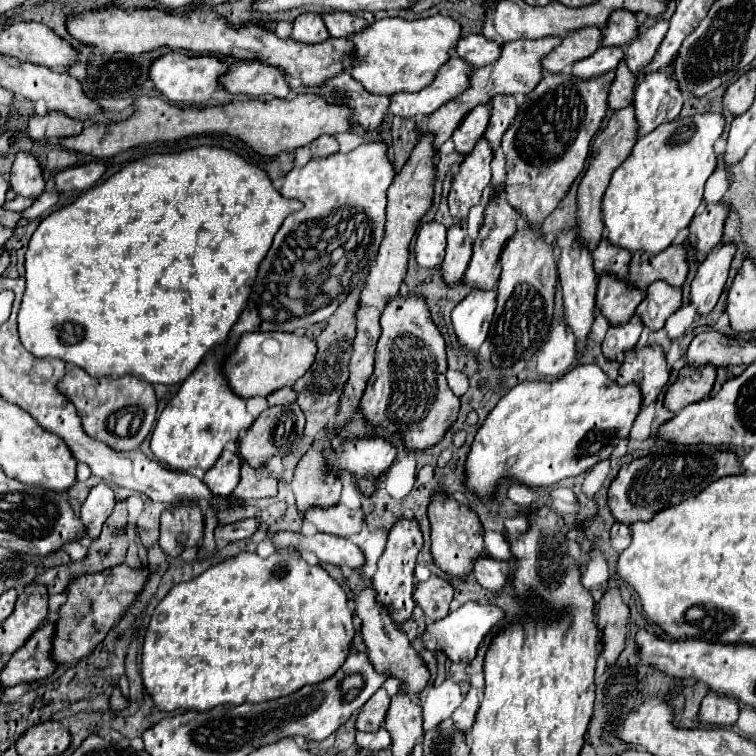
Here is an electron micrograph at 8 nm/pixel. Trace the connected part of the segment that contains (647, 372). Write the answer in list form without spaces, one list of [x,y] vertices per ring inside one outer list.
[[[646,346],[640,350],[630,350],[620,366],[618,384],[636,384],[642,392],[642,406],[648,406],[658,398],[664,384],[668,382],[670,370],[660,346]]]

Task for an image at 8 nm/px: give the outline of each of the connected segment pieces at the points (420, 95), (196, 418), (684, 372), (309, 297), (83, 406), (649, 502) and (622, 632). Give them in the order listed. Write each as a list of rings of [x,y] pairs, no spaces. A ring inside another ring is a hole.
[[[452,56],[440,70],[434,82],[420,92],[402,92],[390,98],[390,112],[396,116],[416,116],[416,114],[432,114],[446,102],[454,100],[466,86],[470,86],[470,74],[474,74],[474,66],[462,62],[462,58]]]
[[[208,354],[158,418],[150,440],[150,448],[158,462],[176,472],[188,472],[190,468],[202,468],[206,472],[216,464],[224,446],[250,428],[254,418],[246,412],[246,400],[234,396],[226,384],[220,364]]]
[[[684,366],[680,370],[678,380],[666,390],[664,406],[670,412],[680,412],[684,406],[704,400],[716,380],[714,366],[700,366],[700,368],[688,368]]]
[[[380,140],[360,144],[348,154],[336,152],[326,158],[312,158],[306,166],[292,168],[286,174],[280,194],[286,198],[298,198],[304,202],[304,208],[292,212],[276,232],[274,244],[268,250],[252,286],[248,308],[240,314],[230,332],[230,342],[236,342],[244,332],[292,332],[296,328],[308,328],[336,312],[342,300],[350,294],[350,288],[354,290],[362,284],[376,260],[380,242],[384,238],[386,190],[394,176],[396,170],[388,158],[388,144]],[[334,268],[336,276],[330,276],[330,270]]]
[[[70,366],[68,372],[66,372],[66,376],[60,382],[60,390],[76,406],[78,416],[82,418],[84,432],[90,438],[106,442],[114,450],[136,450],[142,444],[142,440],[150,434],[150,430],[154,426],[154,418],[156,418],[156,394],[154,394],[152,384],[148,384],[148,382],[144,382],[140,378],[134,378],[134,376],[122,376],[122,378],[116,378],[116,380],[114,378],[92,378],[90,374],[86,374],[86,370],[82,370],[78,366]],[[130,406],[136,406],[136,408],[140,408],[144,412],[144,422],[142,422],[142,428],[134,436],[120,438],[120,436],[116,436],[116,434],[112,434],[108,430],[108,418],[112,414],[124,410],[124,408],[130,408]]]
[[[672,444],[656,450],[656,454],[648,454],[644,458],[632,460],[630,464],[622,466],[618,476],[610,484],[608,508],[612,516],[622,524],[650,520],[656,512],[680,504],[690,496],[696,496],[714,480],[740,472],[742,472],[740,460],[732,452],[714,446],[684,448]]]
[[[608,590],[598,602],[598,626],[602,630],[602,658],[612,664],[624,650],[624,640],[628,632],[628,606],[624,604],[618,590]]]

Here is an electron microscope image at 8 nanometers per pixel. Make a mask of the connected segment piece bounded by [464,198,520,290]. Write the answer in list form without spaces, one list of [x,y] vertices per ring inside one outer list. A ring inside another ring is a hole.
[[[492,198],[488,202],[484,214],[486,216],[480,226],[480,234],[474,242],[474,254],[472,254],[472,260],[464,274],[464,284],[474,290],[492,290],[496,286],[498,276],[500,276],[500,254],[502,254],[506,242],[516,234],[516,222],[520,218],[520,214],[508,202],[504,202],[500,198]]]

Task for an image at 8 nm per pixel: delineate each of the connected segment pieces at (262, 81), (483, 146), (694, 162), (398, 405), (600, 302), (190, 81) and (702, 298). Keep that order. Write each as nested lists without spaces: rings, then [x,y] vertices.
[[[262,62],[238,64],[236,68],[230,70],[230,74],[222,78],[222,84],[230,94],[250,94],[256,98],[262,94],[274,94],[276,98],[286,98],[290,92],[284,70]]]
[[[482,138],[474,150],[460,164],[460,172],[452,180],[452,190],[448,196],[450,216],[454,220],[466,220],[468,210],[480,202],[484,188],[490,184],[490,162],[492,150],[488,142]]]
[[[696,114],[660,124],[654,132],[638,138],[632,154],[614,170],[602,198],[604,236],[610,244],[646,254],[658,254],[672,244],[702,204],[704,184],[716,168],[712,146],[722,130],[722,114]]]
[[[396,296],[388,304],[380,318],[382,336],[376,346],[374,374],[360,406],[370,426],[398,430],[408,452],[422,452],[438,444],[456,422],[460,398],[446,384],[444,338],[434,326],[424,298]]]
[[[608,274],[600,276],[596,306],[610,324],[626,324],[642,300],[644,292],[638,288],[628,288],[626,280],[616,280]]]
[[[168,52],[152,62],[150,78],[170,102],[186,102],[200,106],[208,102],[216,92],[224,92],[222,86],[218,86],[218,78],[222,78],[226,70],[230,70],[230,66],[216,56],[190,56],[184,52]]]
[[[720,244],[700,262],[690,286],[690,304],[696,306],[696,314],[708,316],[716,306],[724,290],[734,252],[734,244]]]

